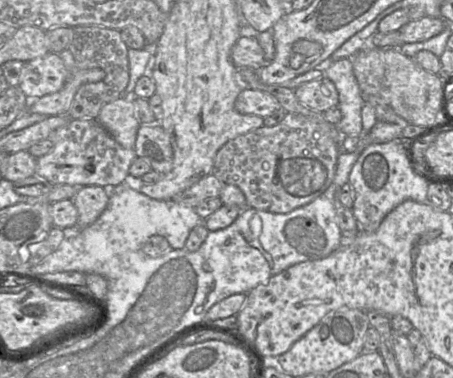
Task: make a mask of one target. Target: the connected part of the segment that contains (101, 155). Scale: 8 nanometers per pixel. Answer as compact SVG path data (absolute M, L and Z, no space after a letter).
M79 118L70 120L57 128L48 137L53 149L36 159L35 174L54 185L75 187L98 185L111 189L129 179L129 168L137 157L134 149L126 149L115 141L97 119Z

